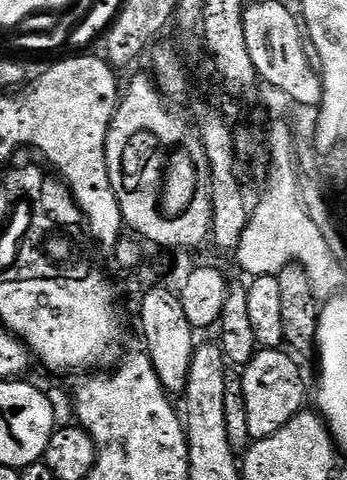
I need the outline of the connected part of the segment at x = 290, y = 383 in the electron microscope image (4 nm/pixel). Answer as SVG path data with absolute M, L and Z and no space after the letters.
M262 348L241 371L251 439L272 436L272 432L280 432L280 428L284 428L288 420L303 413L306 390L302 387L302 370L289 356L291 357L282 348Z

